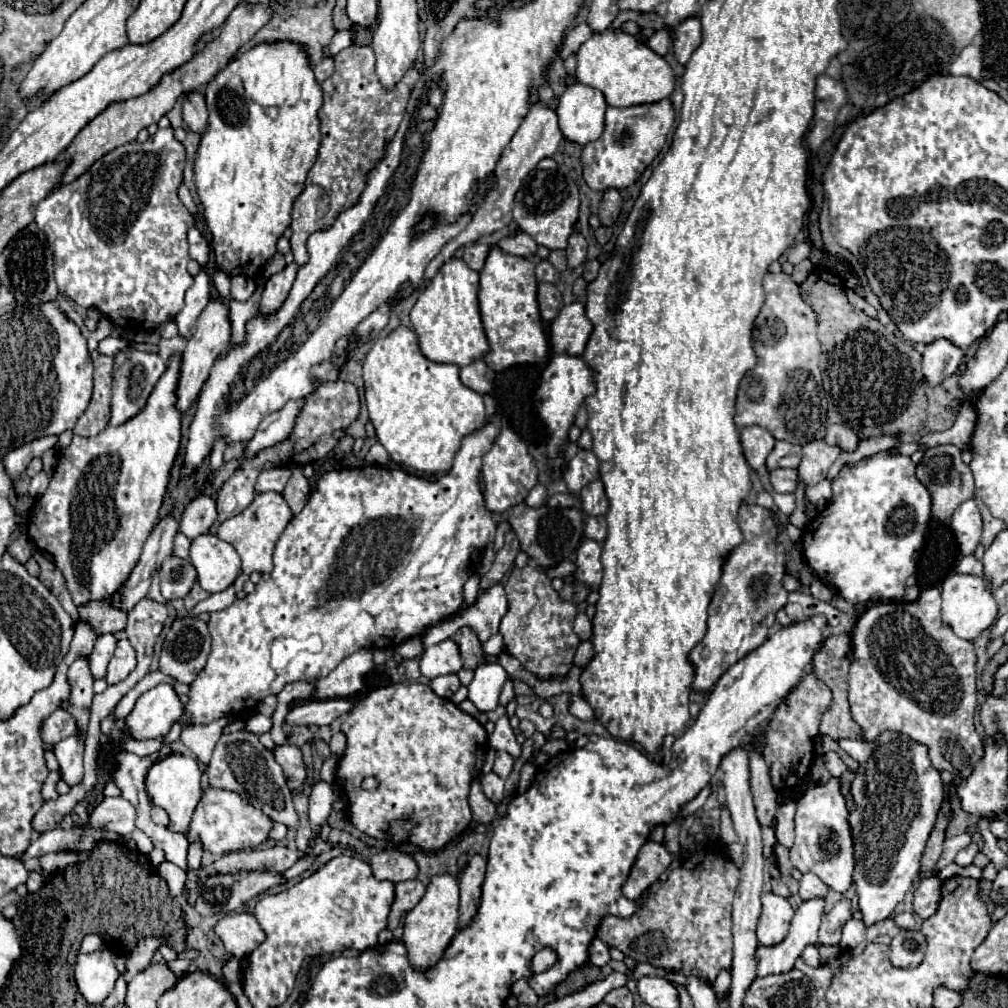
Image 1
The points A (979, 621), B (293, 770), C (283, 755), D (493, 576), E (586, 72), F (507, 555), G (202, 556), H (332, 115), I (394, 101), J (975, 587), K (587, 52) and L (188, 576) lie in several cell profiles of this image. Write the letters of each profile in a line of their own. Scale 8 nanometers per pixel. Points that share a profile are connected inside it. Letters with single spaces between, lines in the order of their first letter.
A J
B C
D F
E K
G
H I
L

